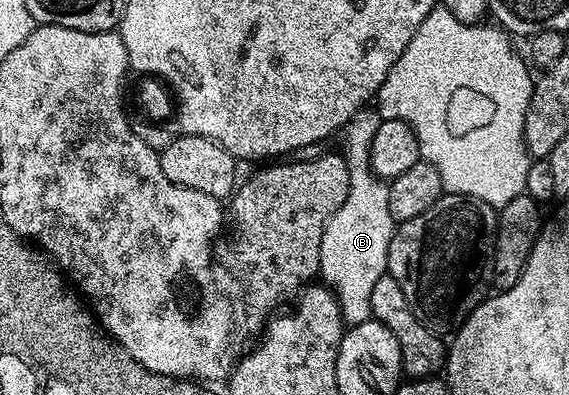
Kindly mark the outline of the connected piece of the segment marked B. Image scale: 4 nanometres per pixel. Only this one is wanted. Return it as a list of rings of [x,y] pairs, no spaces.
[[[362,109],[347,121],[339,132],[340,154],[345,156],[349,170],[347,201],[330,219],[325,220],[323,241],[319,245],[320,278],[337,296],[341,318],[346,324],[366,323],[373,318],[371,293],[375,281],[389,269],[389,246],[395,230],[389,204],[389,183],[377,178],[369,165],[369,150],[375,132],[381,124],[381,114],[375,109]]]

